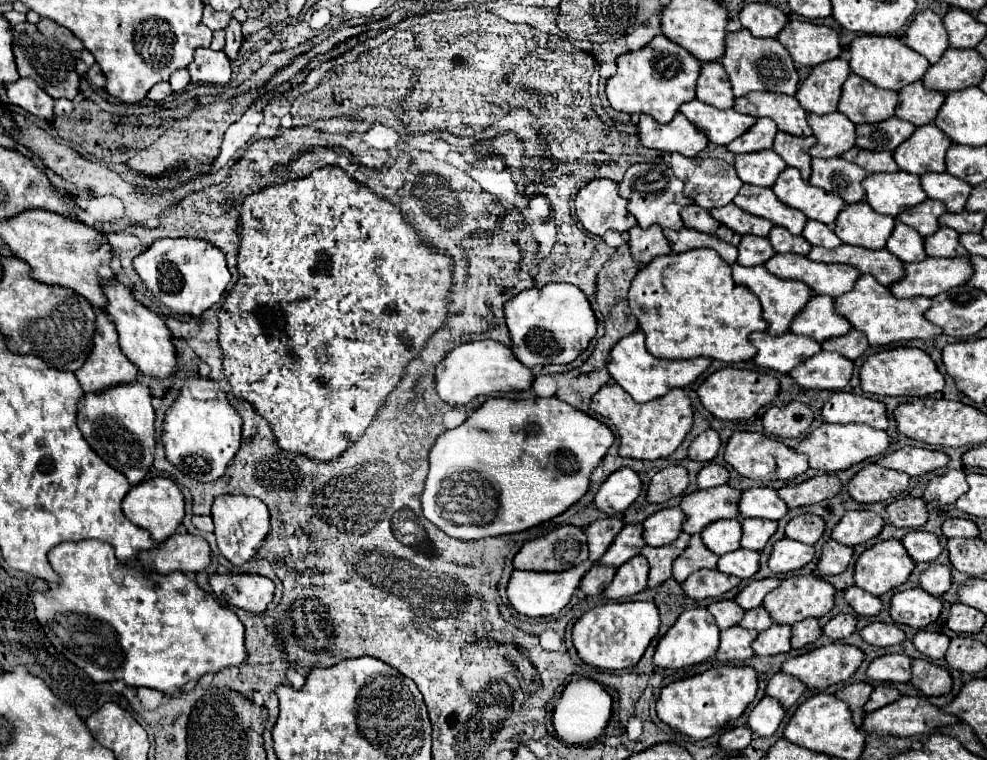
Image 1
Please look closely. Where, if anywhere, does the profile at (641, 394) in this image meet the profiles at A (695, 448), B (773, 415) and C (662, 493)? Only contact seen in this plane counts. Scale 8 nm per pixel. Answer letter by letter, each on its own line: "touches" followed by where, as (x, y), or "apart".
A: apart
B: apart
C: apart

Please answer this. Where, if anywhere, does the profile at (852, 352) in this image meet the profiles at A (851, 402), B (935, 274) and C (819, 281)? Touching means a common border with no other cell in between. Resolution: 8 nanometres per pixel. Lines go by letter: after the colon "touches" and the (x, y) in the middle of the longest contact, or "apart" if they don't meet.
A: apart
B: apart
C: apart

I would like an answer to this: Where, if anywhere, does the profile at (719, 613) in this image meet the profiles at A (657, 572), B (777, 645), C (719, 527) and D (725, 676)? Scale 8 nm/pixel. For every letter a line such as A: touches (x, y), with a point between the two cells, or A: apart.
A: apart
B: apart
C: apart
D: apart

